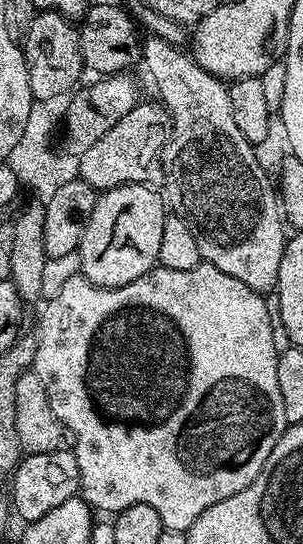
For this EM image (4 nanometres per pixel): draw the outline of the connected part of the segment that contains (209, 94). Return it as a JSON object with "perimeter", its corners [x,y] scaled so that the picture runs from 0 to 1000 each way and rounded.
{"perimeter":[[[488,64],[465,81],[465,118],[485,123],[512,145],[521,182],[564,210],[564,248],[538,278],[535,344],[551,344],[545,368],[561,388],[597,399],[650,438],[650,460],[663,460],[680,483],[743,496],[782,518],[809,518],[835,535],[881,540],[914,518],[914,496],[927,496],[927,467],[941,447],[934,419],[941,399],[911,346],[881,325],[861,296],[842,289],[845,274],[815,259],[809,246],[782,239],[769,224],[769,202],[756,197],[752,156],[723,142],[690,136],[601,86]]]}

